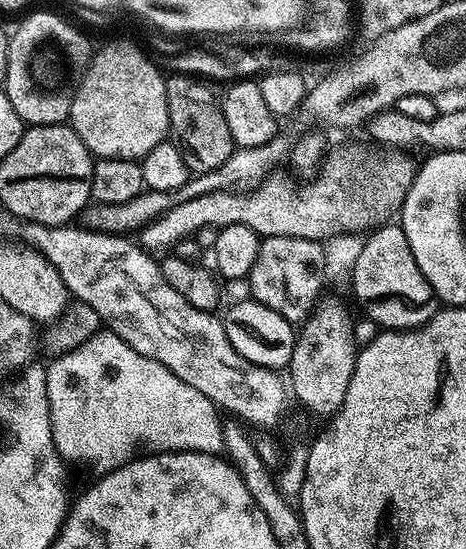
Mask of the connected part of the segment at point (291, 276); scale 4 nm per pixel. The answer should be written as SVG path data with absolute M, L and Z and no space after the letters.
M264 237L260 240L257 259L249 274L251 281L250 296L272 311L277 311L292 323L307 320L319 292L323 289L323 276L327 273L327 257L323 254L324 246L317 241L300 237Z

